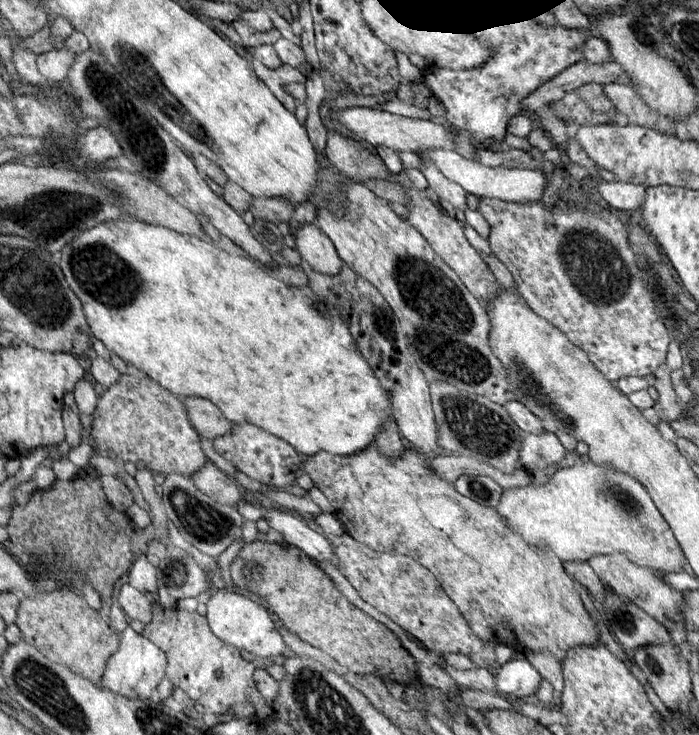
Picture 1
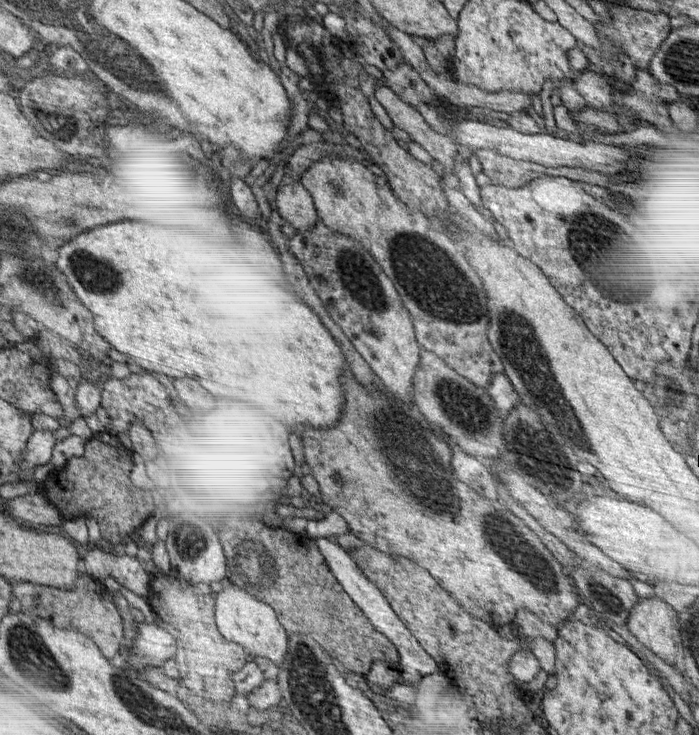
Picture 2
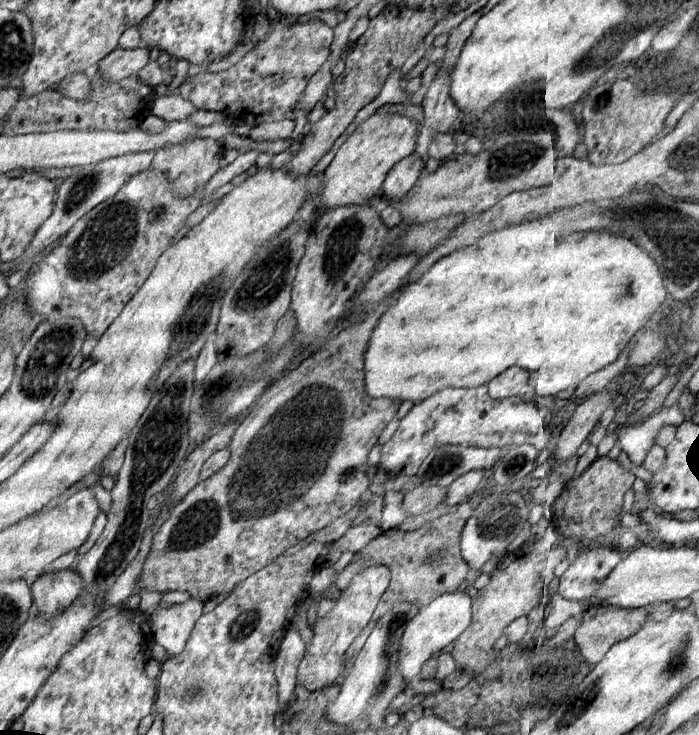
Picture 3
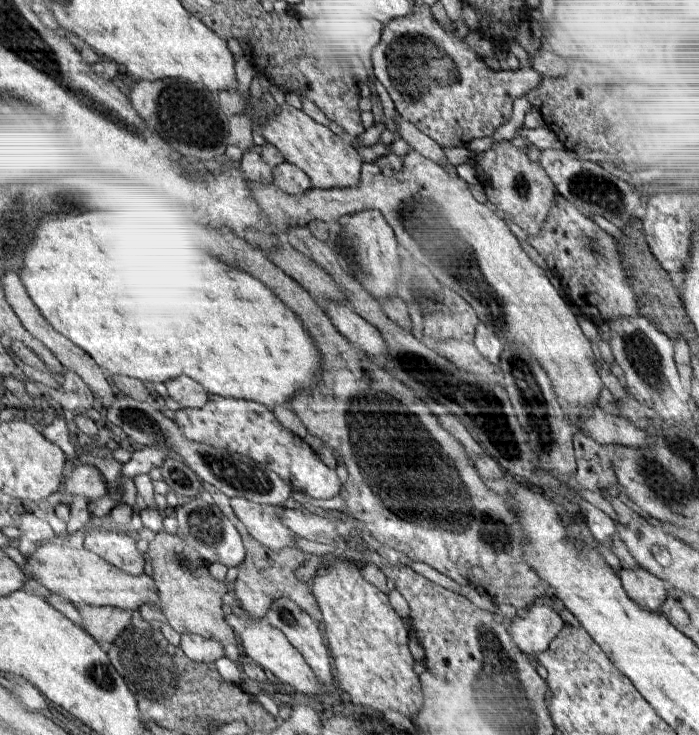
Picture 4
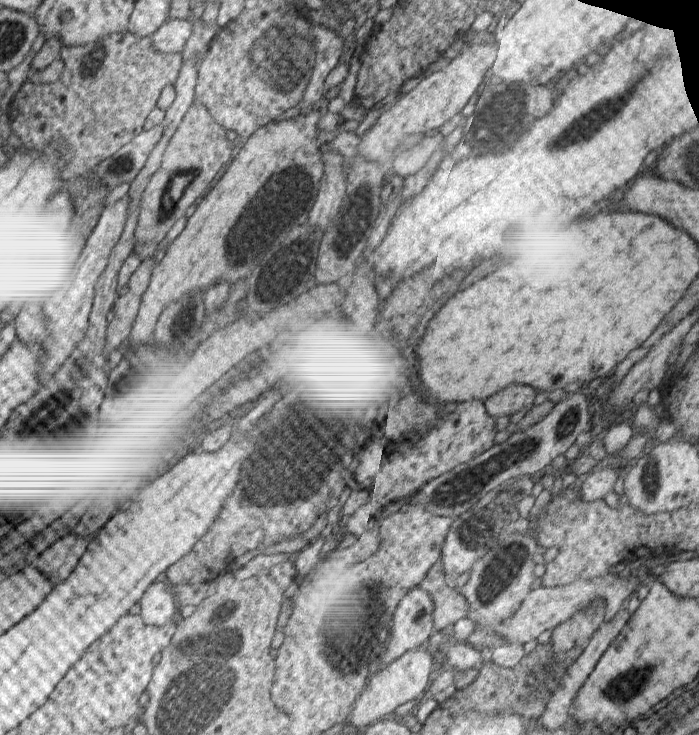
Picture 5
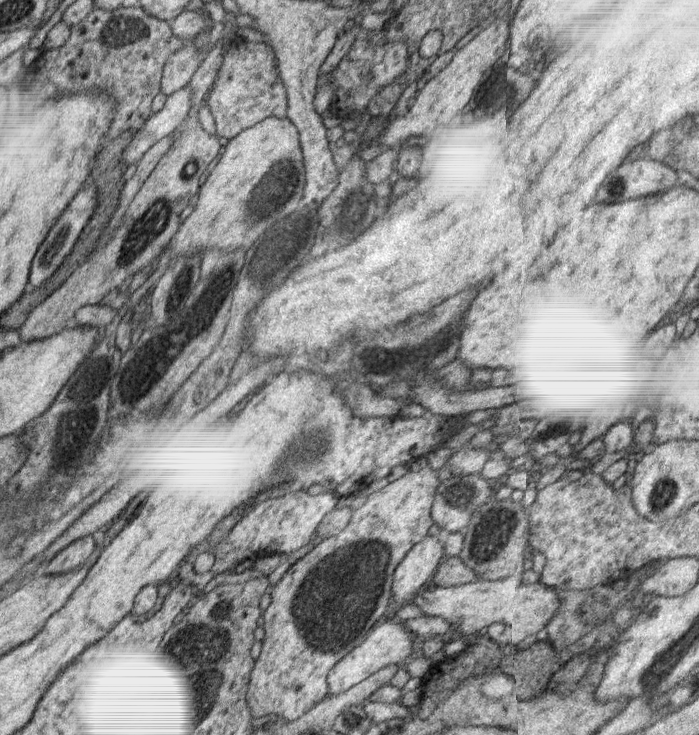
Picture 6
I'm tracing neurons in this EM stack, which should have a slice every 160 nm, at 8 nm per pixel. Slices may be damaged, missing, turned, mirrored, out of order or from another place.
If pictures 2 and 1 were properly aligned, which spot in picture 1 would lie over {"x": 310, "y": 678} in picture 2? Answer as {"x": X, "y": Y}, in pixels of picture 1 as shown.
{"x": 314, "y": 679}

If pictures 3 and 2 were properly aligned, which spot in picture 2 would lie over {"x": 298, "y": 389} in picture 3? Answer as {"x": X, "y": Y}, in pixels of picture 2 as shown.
{"x": 392, "y": 394}

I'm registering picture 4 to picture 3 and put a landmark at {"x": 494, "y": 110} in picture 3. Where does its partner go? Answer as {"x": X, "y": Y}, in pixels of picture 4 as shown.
{"x": 205, "y": 123}

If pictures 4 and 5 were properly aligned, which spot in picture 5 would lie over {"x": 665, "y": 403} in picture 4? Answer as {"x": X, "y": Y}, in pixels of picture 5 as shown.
{"x": 38, "y": 389}

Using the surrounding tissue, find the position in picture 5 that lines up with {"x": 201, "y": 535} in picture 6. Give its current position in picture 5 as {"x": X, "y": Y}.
{"x": 206, "y": 531}

